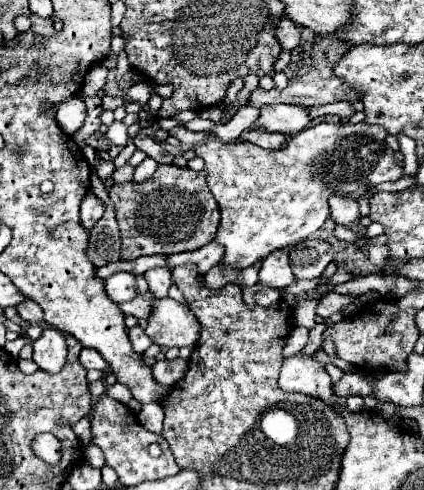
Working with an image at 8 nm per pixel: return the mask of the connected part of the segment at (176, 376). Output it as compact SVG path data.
M175 358L175 360L157 360L153 366L153 378L155 382L163 384L163 386L173 386L175 382L179 382L185 376L187 370L187 362L183 358Z

